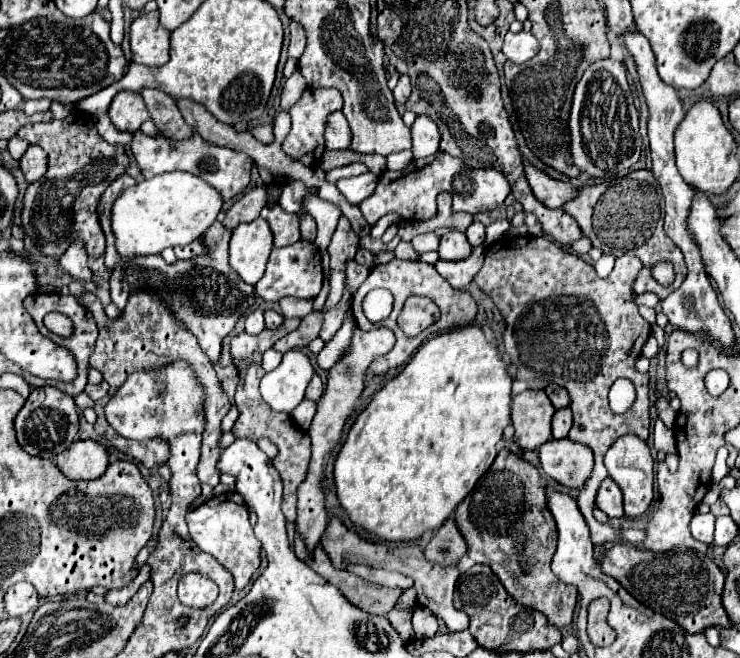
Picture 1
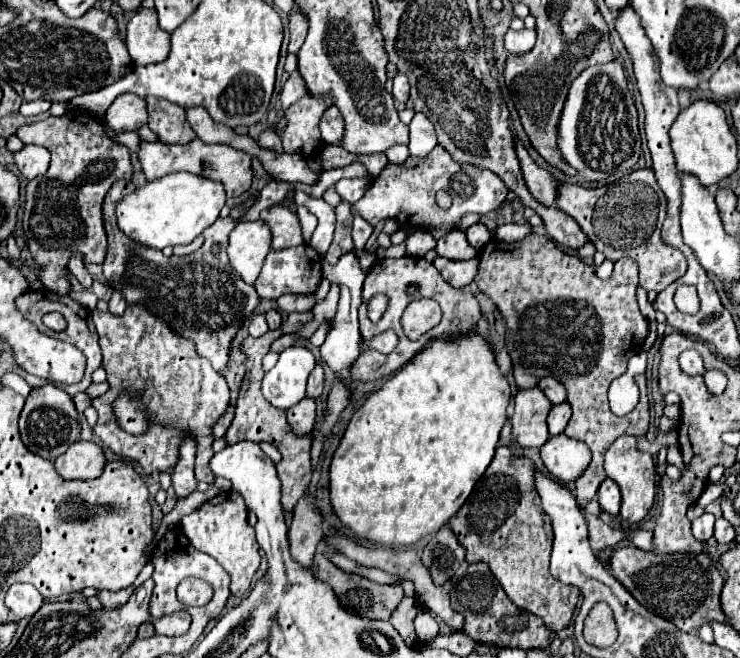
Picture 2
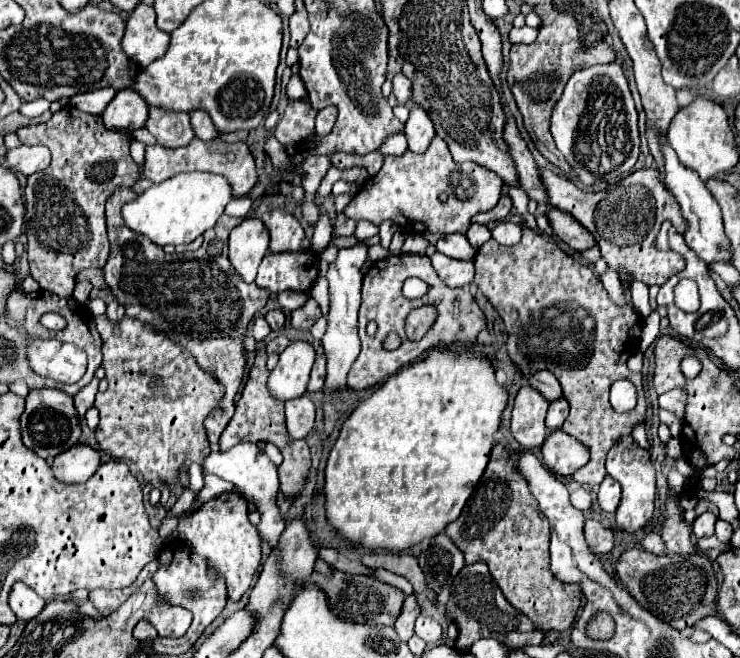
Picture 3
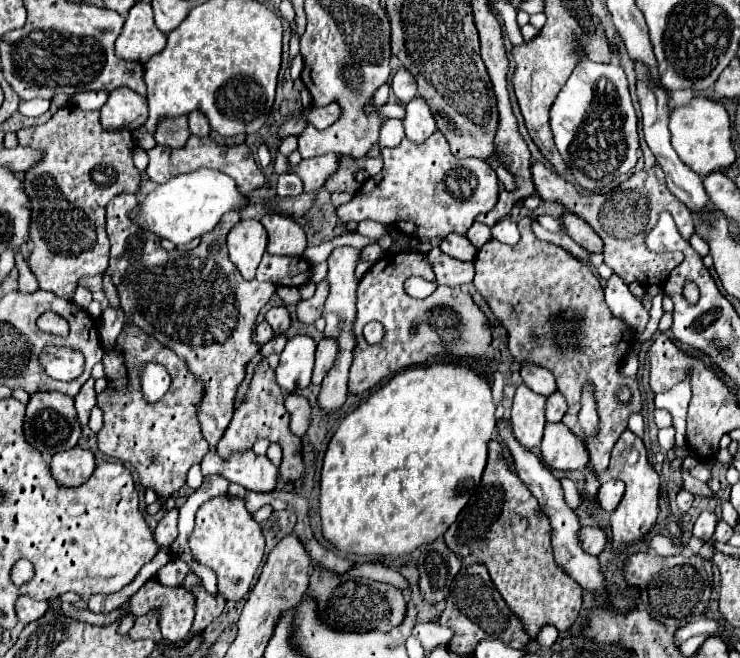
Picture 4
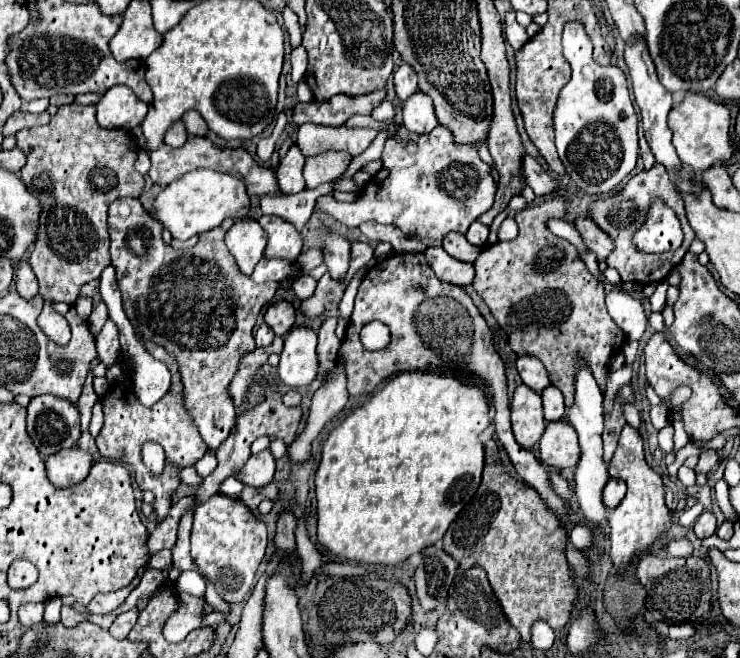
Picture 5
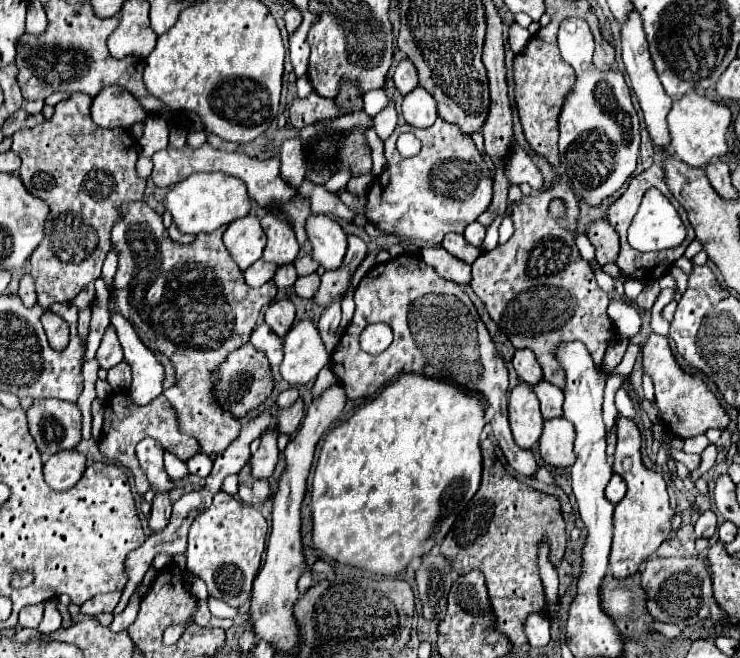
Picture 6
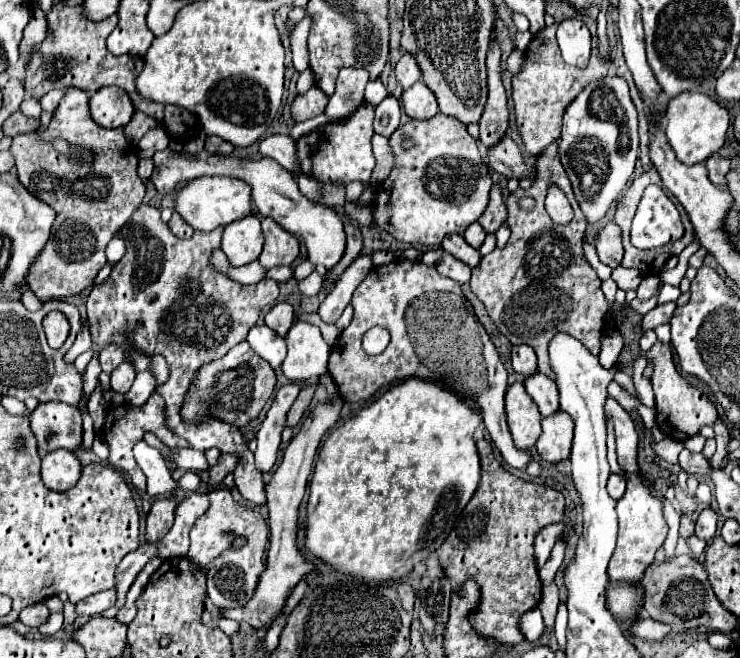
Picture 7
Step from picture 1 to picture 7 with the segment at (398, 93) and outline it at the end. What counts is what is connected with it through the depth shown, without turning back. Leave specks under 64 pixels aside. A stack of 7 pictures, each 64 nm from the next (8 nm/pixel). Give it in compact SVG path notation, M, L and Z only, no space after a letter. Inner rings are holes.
M408 52L398 60L398 64L394 66L394 72L396 72L396 80L402 84L404 90L410 88L422 76L420 66L416 62L416 56L410 56Z

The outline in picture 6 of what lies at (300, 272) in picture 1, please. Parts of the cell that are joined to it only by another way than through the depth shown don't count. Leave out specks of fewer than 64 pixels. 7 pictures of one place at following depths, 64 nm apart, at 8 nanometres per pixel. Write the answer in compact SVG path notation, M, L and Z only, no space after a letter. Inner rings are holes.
M258 260L258 262L254 262L248 270L244 270L242 276L244 276L244 282L246 282L248 286L258 288L258 286L266 284L268 280L272 280L276 268L278 268L276 264L264 264L262 260Z

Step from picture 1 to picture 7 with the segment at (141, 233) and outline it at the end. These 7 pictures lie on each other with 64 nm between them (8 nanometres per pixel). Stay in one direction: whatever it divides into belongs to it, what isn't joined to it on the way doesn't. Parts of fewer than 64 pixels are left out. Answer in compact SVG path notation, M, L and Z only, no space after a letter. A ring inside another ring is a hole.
M202 176L188 182L176 194L176 212L196 230L214 230L230 222L242 220L252 212L252 188L236 178L226 176Z

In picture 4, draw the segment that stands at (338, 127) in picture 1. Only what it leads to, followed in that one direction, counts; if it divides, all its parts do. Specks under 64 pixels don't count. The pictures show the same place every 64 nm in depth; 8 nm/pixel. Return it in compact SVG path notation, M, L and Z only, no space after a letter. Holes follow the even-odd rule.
M330 102L328 106L310 106L304 112L304 118L308 122L312 122L318 130L324 130L328 126L332 126L342 114L342 108L338 102Z

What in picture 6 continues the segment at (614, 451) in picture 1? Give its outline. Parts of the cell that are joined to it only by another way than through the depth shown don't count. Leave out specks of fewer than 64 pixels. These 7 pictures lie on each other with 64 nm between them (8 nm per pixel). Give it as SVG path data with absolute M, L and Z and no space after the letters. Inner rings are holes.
M622 414L616 416L616 452L614 452L614 472L620 474L626 484L628 492L626 496L616 504L614 510L614 544L610 554L610 572L614 578L628 578L640 570L640 566L654 556L658 546L666 540L670 532L670 518L674 516L674 510L668 504L666 494L666 480L646 470L640 458L640 430L634 420L624 418Z

